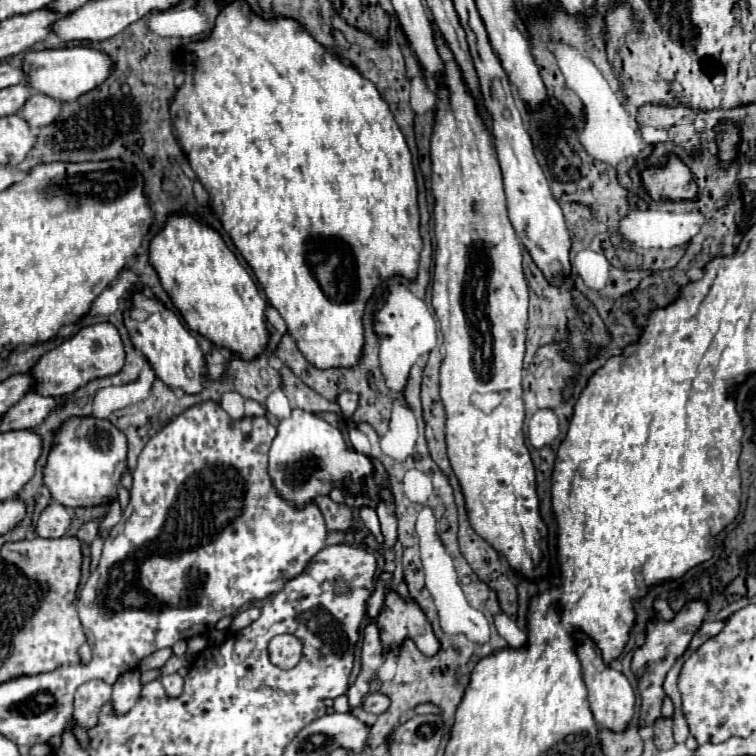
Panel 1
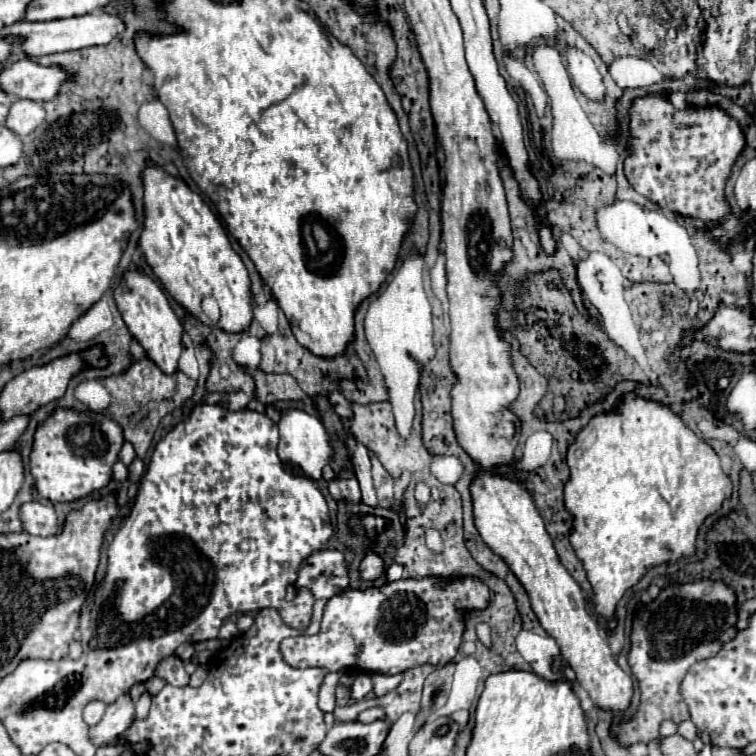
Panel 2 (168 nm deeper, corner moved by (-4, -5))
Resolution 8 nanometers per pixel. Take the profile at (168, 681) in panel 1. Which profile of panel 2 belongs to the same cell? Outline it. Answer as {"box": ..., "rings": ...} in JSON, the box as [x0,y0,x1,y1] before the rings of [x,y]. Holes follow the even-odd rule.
{"box":[156,656,190,686],"rings":[[[168,656],[156,668],[156,676],[164,678],[172,686],[186,686],[190,676],[184,670],[184,662],[178,656]]]}

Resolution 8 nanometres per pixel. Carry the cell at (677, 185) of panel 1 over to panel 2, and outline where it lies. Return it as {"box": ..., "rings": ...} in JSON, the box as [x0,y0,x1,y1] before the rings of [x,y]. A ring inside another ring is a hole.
{"box":[624,96,744,222],"rings":[[[646,96],[638,98],[632,106],[632,144],[630,156],[624,162],[624,172],[628,182],[636,192],[656,202],[660,208],[668,208],[688,218],[698,218],[704,222],[722,222],[730,212],[724,200],[724,186],[730,170],[744,146],[744,134],[740,126],[718,108],[686,108],[676,110],[666,96]]]}

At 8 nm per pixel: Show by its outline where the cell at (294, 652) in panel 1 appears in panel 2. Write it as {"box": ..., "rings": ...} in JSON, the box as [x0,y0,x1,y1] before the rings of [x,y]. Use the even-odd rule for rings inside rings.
{"box":[280,578,488,674],"rings":[[[422,578],[422,580],[398,580],[398,582],[388,582],[384,584],[382,588],[368,588],[364,592],[360,590],[346,590],[342,592],[342,596],[334,596],[334,600],[330,600],[326,604],[321,623],[320,632],[314,634],[314,636],[294,636],[294,638],[286,638],[282,640],[280,644],[280,652],[282,652],[282,658],[288,666],[292,668],[312,668],[312,666],[322,666],[330,672],[334,670],[346,670],[346,668],[360,668],[360,670],[372,670],[372,672],[382,672],[382,674],[400,674],[408,668],[414,668],[414,666],[420,666],[420,664],[434,664],[434,666],[444,666],[446,662],[450,662],[456,652],[458,652],[458,646],[460,646],[460,638],[462,638],[462,632],[464,632],[464,622],[462,622],[462,610],[482,610],[486,608],[488,604],[488,588],[480,582],[480,580],[470,580],[470,578],[464,578],[464,580],[456,580],[456,582],[448,582],[448,584],[436,584],[436,580],[432,578]]]}

